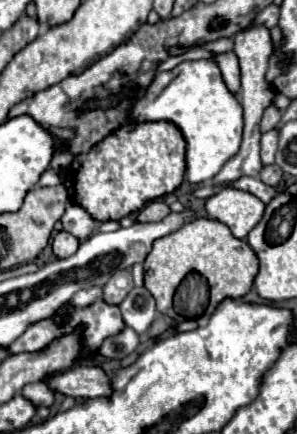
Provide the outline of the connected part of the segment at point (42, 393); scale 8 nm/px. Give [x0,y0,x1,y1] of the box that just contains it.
[22,382,54,406]

